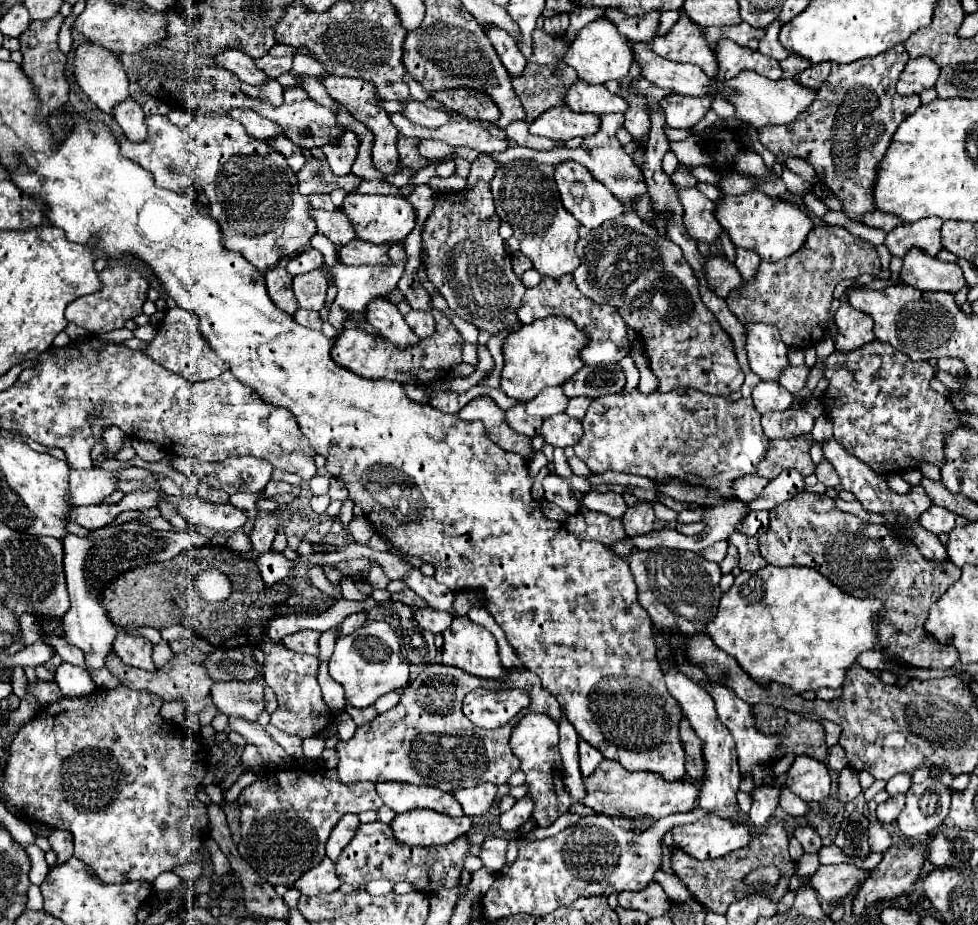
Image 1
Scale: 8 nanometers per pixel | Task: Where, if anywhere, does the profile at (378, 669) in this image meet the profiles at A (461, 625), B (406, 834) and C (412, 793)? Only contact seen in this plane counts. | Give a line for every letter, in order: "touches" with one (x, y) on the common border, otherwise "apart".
A: apart
B: apart
C: apart

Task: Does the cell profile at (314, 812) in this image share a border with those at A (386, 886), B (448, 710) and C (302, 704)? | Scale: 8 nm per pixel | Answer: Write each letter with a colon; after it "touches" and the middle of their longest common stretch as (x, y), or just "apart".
A: apart
B: touches (351, 782)
C: apart

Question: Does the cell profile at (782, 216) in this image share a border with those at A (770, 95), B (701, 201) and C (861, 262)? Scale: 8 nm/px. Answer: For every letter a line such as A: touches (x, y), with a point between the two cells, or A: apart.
A: apart
B: touches (717, 218)
C: touches (795, 252)

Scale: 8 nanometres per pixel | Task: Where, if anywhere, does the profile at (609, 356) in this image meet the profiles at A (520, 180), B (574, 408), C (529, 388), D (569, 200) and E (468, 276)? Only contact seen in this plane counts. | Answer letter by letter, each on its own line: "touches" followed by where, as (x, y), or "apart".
A: touches (559, 278)
B: apart
C: touches (572, 322)
D: apart
E: touches (520, 307)

